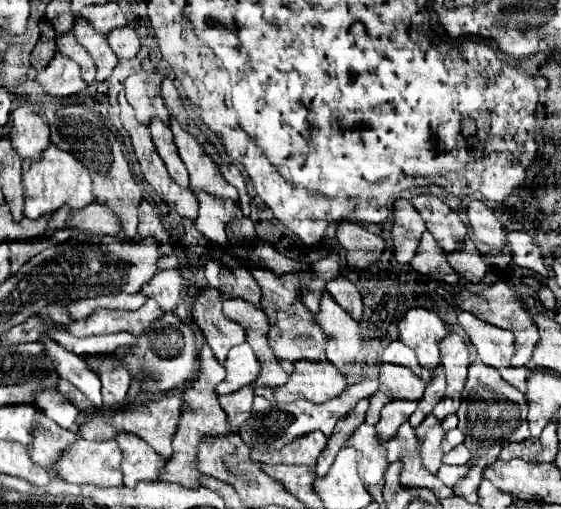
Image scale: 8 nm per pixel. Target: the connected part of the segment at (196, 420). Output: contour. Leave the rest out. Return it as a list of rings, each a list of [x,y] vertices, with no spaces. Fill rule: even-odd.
[[[208,343],[200,345],[198,351],[198,359],[200,359],[200,371],[198,377],[194,379],[194,383],[184,391],[184,401],[182,401],[182,417],[180,417],[180,425],[178,431],[174,433],[172,439],[172,459],[166,461],[164,471],[160,473],[160,479],[164,479],[164,483],[180,483],[182,487],[198,487],[198,477],[202,475],[196,467],[194,467],[194,459],[196,459],[196,451],[198,451],[198,441],[202,441],[202,437],[206,435],[226,435],[230,433],[228,427],[228,417],[222,411],[218,397],[214,393],[216,383],[222,381],[224,375],[224,367],[218,363],[218,359],[212,355],[212,349],[208,347]]]

